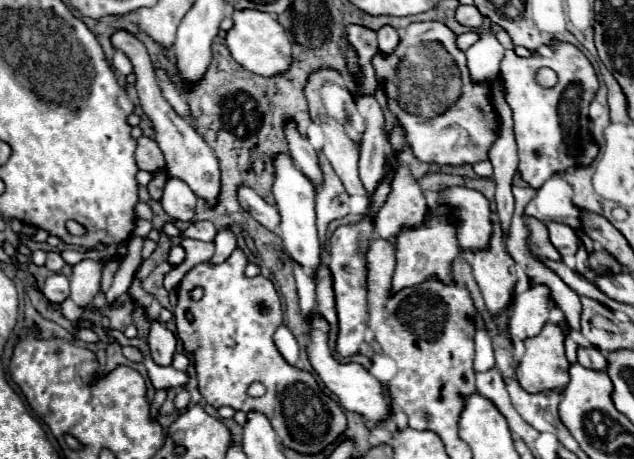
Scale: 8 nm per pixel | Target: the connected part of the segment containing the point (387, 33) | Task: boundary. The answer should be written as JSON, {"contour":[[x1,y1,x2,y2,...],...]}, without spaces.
{"contour":[[384,25,378,29,378,49,384,51,384,53,390,53,396,43,398,43,398,29,392,27,392,25]]}

